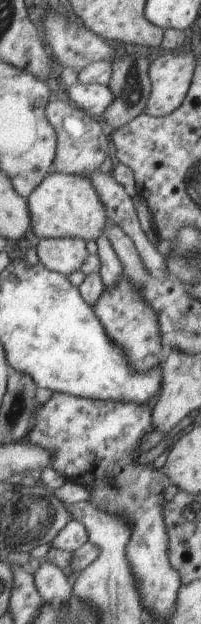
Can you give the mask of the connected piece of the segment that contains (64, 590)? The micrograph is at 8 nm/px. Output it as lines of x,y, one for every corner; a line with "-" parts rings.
44,560
39,562
39,567
32,574
36,592
46,605
64,608
72,595
71,580
53,564
46,563

